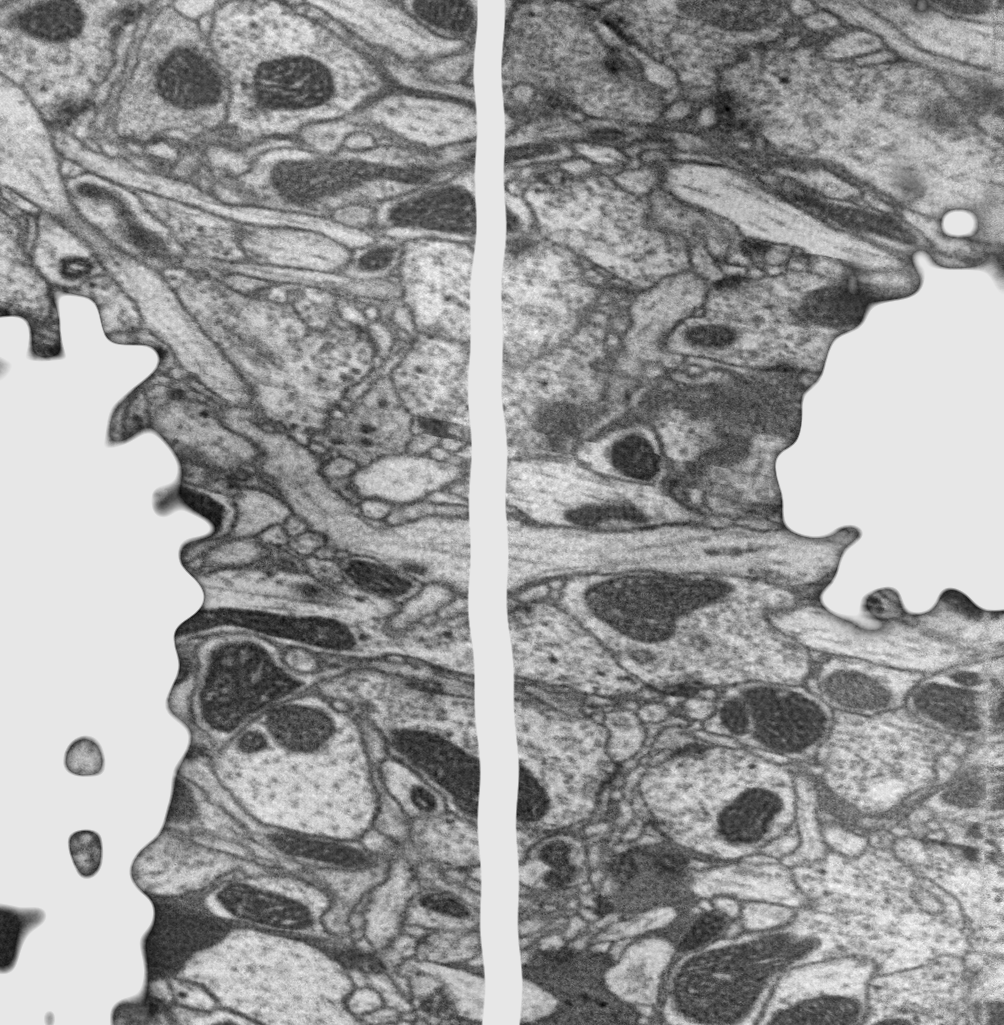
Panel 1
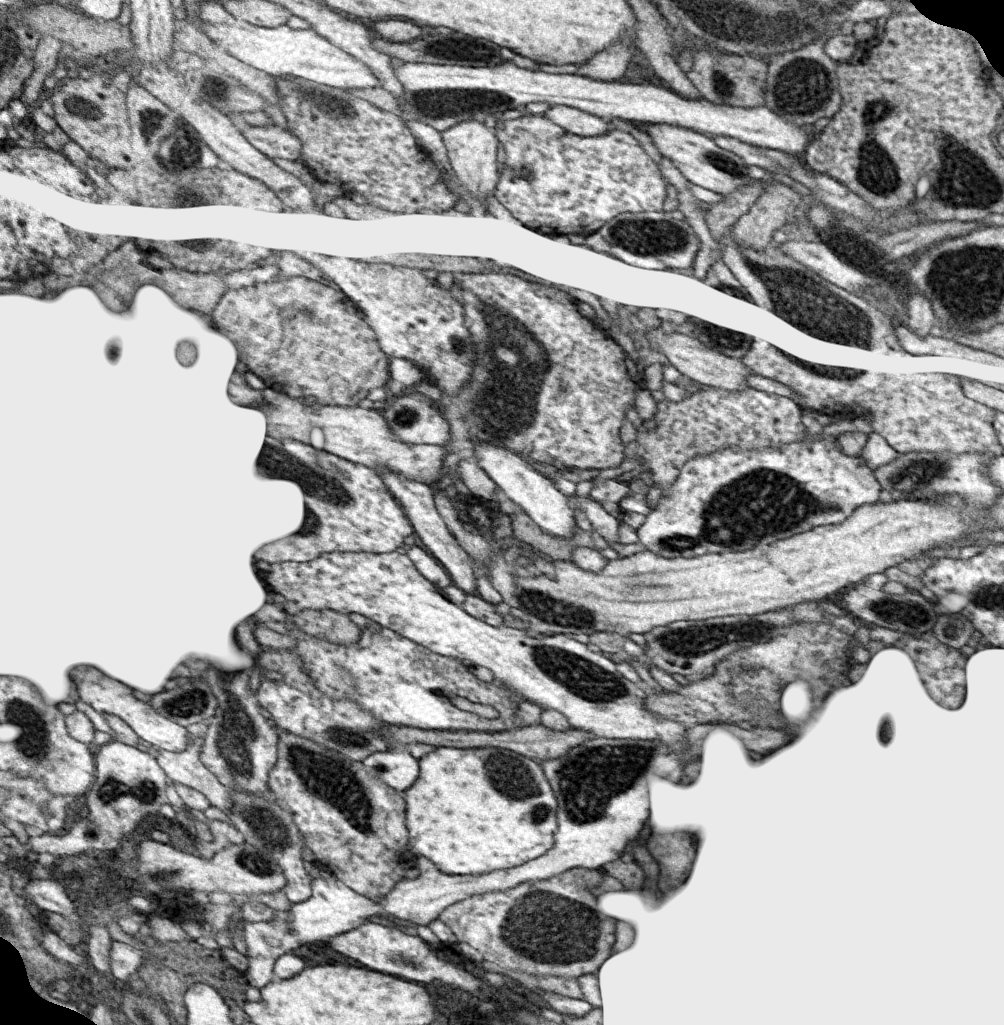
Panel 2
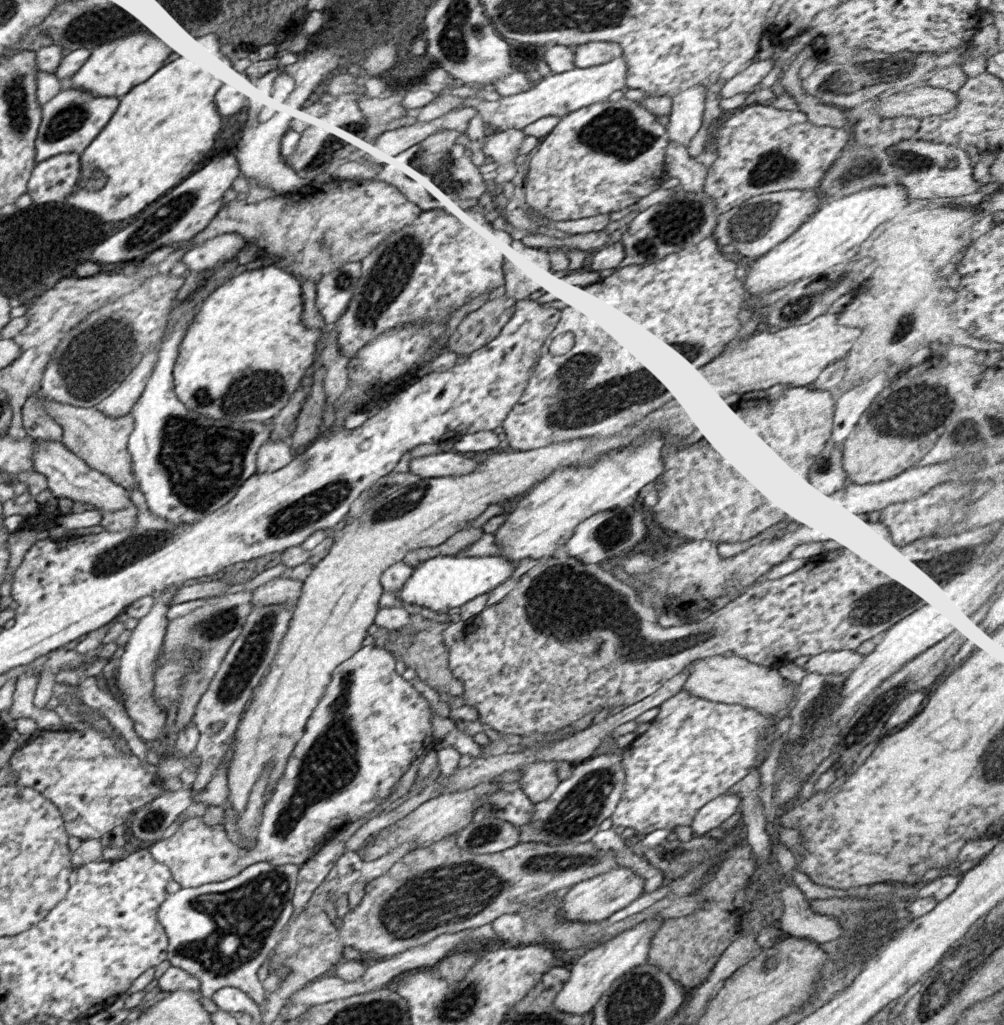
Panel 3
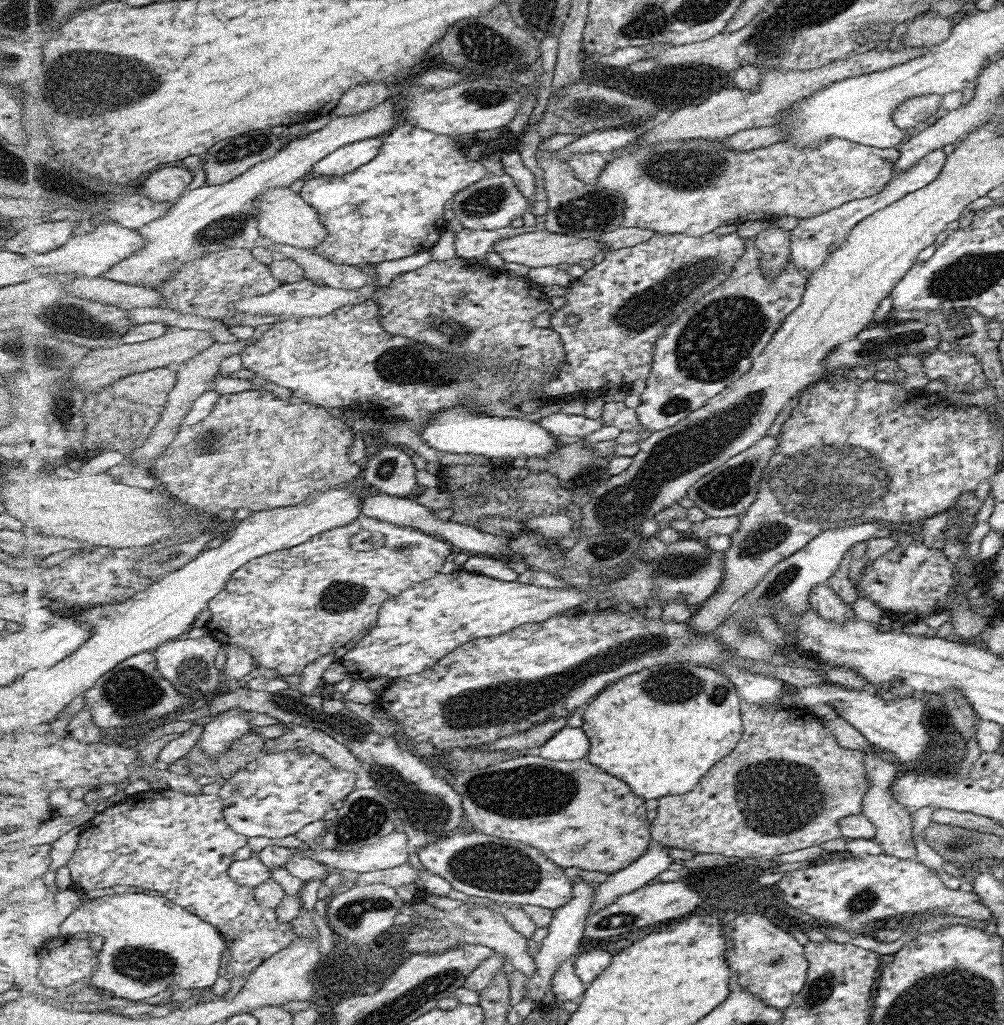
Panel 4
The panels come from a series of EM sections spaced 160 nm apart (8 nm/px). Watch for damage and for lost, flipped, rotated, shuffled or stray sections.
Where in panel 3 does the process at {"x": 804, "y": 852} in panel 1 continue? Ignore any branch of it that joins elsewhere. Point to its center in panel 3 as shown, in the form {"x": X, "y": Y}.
{"x": 678, "y": 163}

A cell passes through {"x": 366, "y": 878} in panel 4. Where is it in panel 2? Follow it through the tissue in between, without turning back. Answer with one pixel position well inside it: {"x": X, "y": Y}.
{"x": 185, "y": 769}

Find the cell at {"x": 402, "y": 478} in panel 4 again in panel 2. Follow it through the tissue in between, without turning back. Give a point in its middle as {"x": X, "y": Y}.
{"x": 414, "y": 420}

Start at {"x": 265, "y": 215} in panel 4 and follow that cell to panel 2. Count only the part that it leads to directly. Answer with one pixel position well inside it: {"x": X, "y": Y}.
{"x": 473, "y": 147}

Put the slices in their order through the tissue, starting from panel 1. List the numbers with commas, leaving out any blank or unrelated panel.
1, 3, 2, 4

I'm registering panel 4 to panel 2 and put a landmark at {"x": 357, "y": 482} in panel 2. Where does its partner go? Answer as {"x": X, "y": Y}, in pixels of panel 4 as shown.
{"x": 379, "y": 538}

